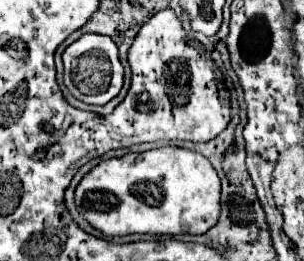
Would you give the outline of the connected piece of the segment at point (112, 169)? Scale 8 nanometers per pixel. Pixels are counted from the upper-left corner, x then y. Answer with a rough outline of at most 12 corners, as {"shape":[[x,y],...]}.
{"shape":[[201,153],[101,161],[75,189],[103,235],[207,233],[221,181]]}

